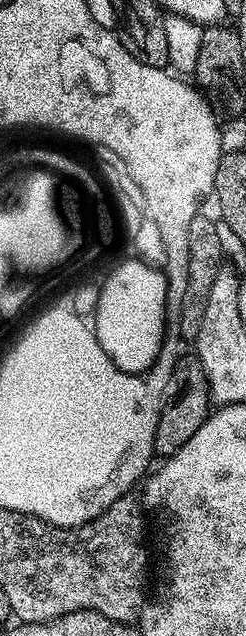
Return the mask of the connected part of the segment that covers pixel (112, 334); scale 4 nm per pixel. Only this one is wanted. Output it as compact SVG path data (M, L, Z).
M118 255L118 261L112 261L112 266L106 279L108 297L102 297L100 305L100 339L96 346L110 363L120 365L134 379L141 380L147 373L155 372L163 345L168 342L171 326L168 280L163 268L155 269L131 255Z

